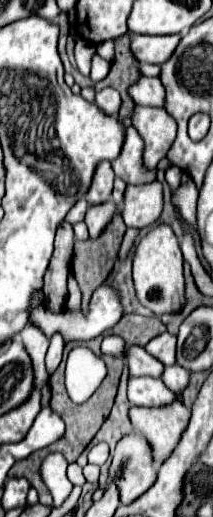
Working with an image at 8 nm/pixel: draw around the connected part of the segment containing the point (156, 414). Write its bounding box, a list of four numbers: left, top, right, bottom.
[129,401,191,463]

